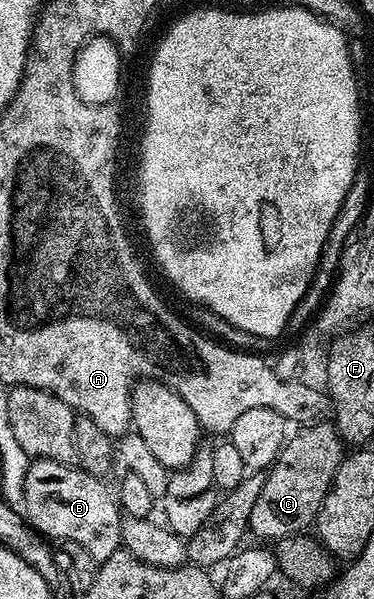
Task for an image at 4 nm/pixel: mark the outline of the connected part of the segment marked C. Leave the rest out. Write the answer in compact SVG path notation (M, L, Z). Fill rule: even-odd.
M317 421L299 428L296 436L289 438L280 450L280 458L264 475L262 493L254 501L248 531L256 541L289 539L308 530L315 524L322 501L332 484L334 473L346 454L346 444L335 426L328 421Z

